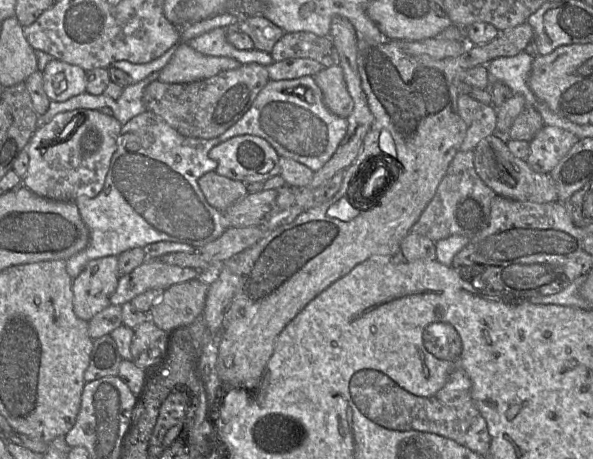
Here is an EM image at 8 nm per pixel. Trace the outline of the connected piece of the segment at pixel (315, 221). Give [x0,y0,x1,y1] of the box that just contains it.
[159,22,534,395]

